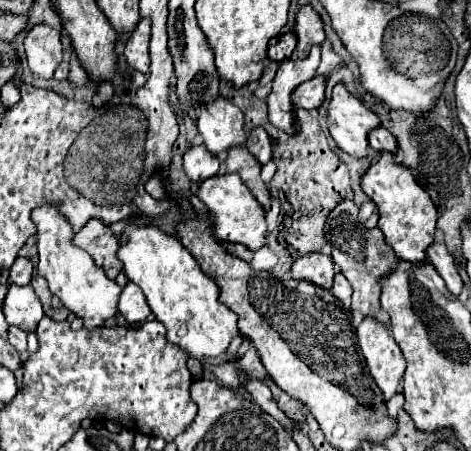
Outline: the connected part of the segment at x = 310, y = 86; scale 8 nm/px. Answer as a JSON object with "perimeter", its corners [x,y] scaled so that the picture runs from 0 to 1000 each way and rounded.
{"perimeter":[[[665,171],[618,206],[618,228],[643,242],[673,242],[690,220],[690,171]]]}

